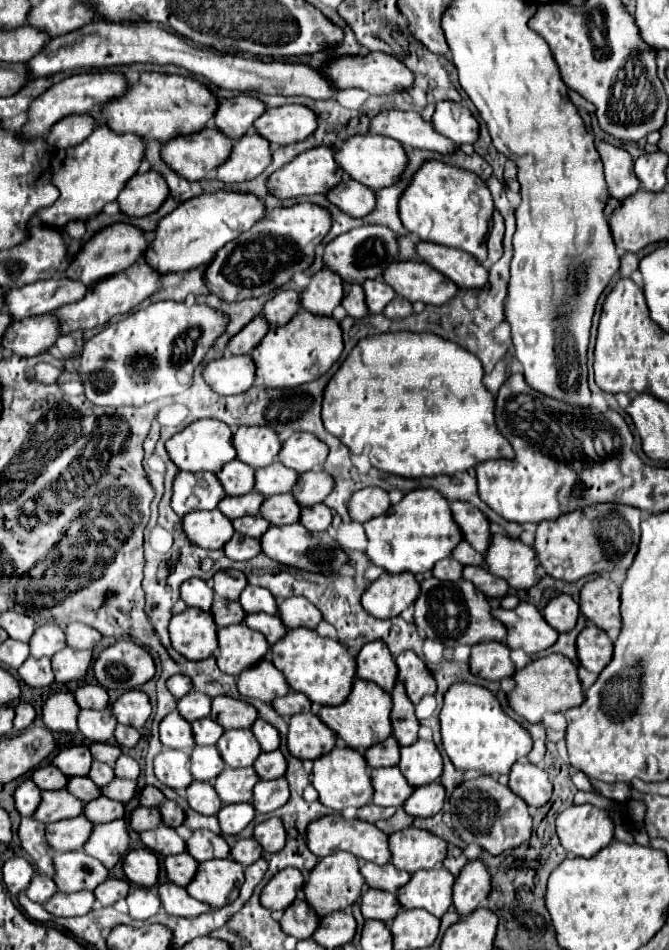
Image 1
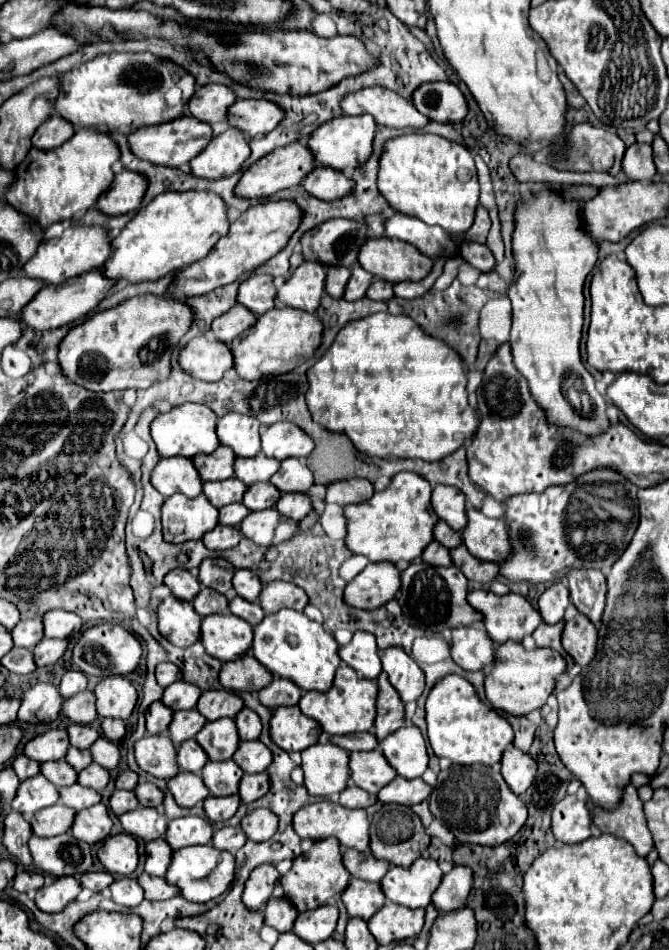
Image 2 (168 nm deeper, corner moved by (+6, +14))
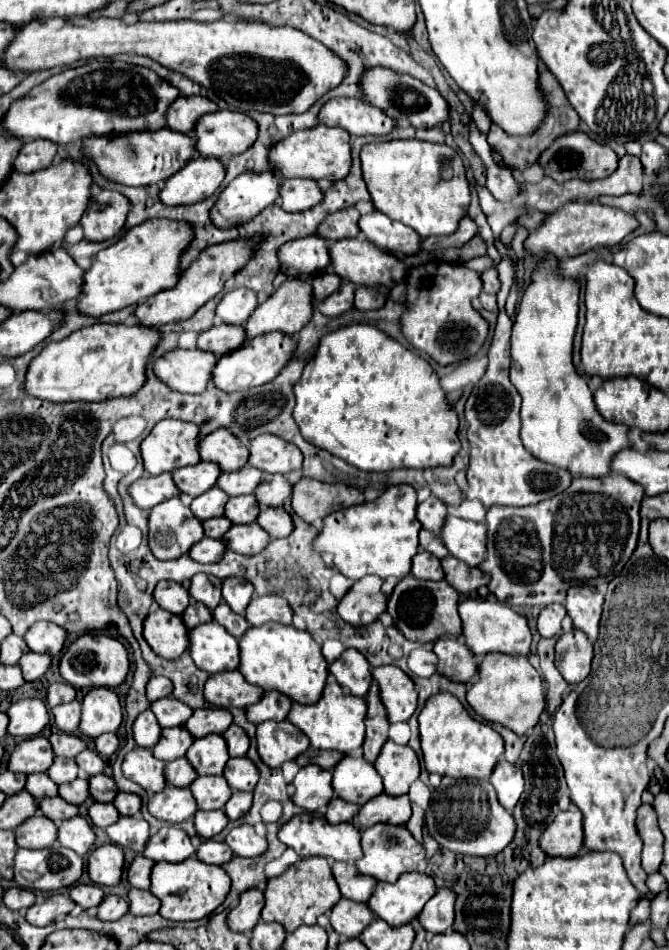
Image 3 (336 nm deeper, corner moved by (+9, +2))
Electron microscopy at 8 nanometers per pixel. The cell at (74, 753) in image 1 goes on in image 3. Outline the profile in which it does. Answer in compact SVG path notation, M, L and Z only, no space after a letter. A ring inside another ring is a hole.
M34 736L16 744L8 760L8 770L22 774L46 772L52 760L54 760L54 752L48 740L44 736Z

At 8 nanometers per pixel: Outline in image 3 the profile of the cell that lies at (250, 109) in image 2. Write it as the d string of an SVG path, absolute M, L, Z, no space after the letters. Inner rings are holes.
M216 110L200 116L194 136L200 156L224 160L224 156L246 152L252 146L252 140L256 140L256 122L244 112Z

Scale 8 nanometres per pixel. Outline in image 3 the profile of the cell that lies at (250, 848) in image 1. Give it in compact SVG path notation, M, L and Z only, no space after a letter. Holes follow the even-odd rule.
M204 840L198 850L196 850L196 858L206 862L206 864L216 864L222 866L232 858L232 850L224 844L224 842L216 842L216 840Z

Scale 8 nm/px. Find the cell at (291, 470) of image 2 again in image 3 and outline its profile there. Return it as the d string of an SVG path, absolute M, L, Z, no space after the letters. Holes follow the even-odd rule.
M266 474L264 480L254 490L260 508L282 506L284 500L290 498L290 494L292 494L292 484L286 480L284 474Z

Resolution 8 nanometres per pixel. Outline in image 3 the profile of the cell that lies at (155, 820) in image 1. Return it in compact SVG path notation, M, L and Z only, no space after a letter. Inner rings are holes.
M94 802L88 808L88 816L90 816L92 824L98 828L108 828L110 824L114 824L120 818L120 814L116 812L116 808L112 808L112 804L100 804L100 802Z

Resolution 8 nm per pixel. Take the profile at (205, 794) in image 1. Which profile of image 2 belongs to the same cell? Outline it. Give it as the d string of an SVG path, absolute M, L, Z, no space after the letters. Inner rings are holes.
M179 772L175 778L167 782L175 800L183 808L193 808L197 802L203 802L209 796L209 788L203 784L199 774Z

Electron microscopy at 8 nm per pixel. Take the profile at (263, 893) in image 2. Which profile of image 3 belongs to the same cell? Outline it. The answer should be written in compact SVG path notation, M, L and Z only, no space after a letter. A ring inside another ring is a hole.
M256 888L242 892L238 904L228 912L226 924L232 932L252 930L260 920L260 908L264 908L264 894Z

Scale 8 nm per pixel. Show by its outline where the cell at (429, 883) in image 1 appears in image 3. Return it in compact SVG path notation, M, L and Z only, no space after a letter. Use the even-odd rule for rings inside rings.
M406 872L394 884L378 882L368 900L368 908L390 926L402 926L414 920L434 894L436 886L430 876Z

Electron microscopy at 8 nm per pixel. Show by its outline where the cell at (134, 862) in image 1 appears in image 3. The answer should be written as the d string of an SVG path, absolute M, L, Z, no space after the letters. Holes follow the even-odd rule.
M104 844L92 850L88 856L88 876L92 882L102 886L116 886L122 878L122 866L124 866L124 854L120 846Z

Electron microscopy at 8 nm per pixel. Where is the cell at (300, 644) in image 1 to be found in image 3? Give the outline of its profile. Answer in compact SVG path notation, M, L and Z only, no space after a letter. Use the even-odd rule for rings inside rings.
M264 624L258 628L248 628L240 638L240 674L246 682L260 686L262 690L278 690L298 704L316 704L320 700L326 678L328 664L320 652L320 646L304 630L284 624Z

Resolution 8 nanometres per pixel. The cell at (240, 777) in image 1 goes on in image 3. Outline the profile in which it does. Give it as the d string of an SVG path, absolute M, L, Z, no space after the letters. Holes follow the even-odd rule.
M198 776L190 784L190 792L200 810L222 810L232 796L224 776Z

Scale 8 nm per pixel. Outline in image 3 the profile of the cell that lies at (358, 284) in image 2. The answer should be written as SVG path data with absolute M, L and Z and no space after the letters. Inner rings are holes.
M344 282L336 292L332 292L328 298L324 298L322 302L312 300L312 304L324 314L324 316L340 316L346 310L352 308L352 296L354 296L354 284L352 282Z

